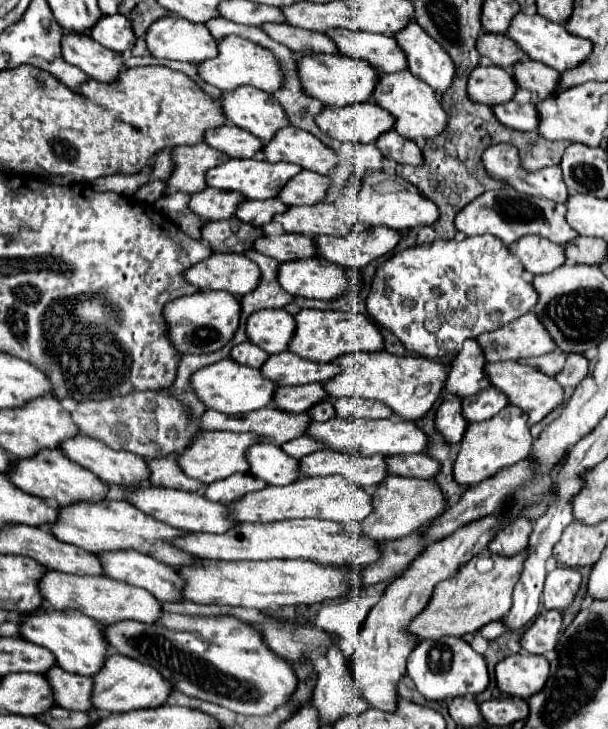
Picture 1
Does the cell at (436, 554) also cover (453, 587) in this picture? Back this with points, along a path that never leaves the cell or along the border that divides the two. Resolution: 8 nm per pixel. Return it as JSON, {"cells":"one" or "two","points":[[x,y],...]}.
{"cells":"two","points":[[422,612],[426,609],[426,606],[429,606],[435,587],[440,582],[452,578],[460,566],[468,563],[480,552]]}

